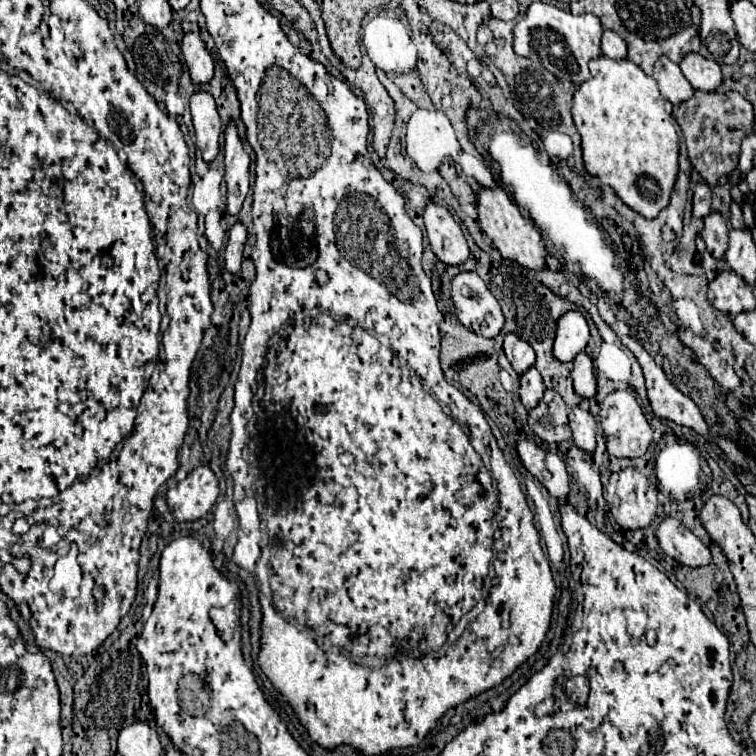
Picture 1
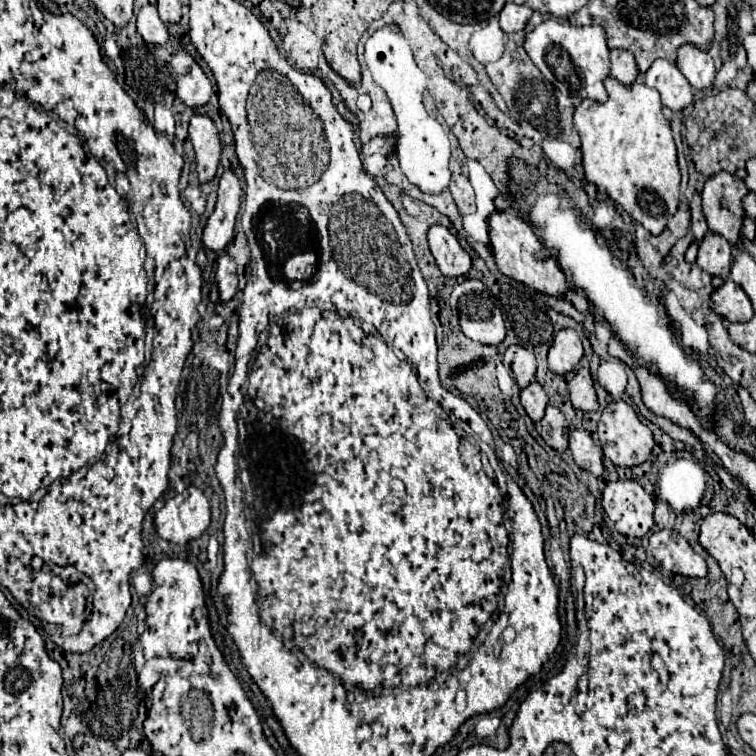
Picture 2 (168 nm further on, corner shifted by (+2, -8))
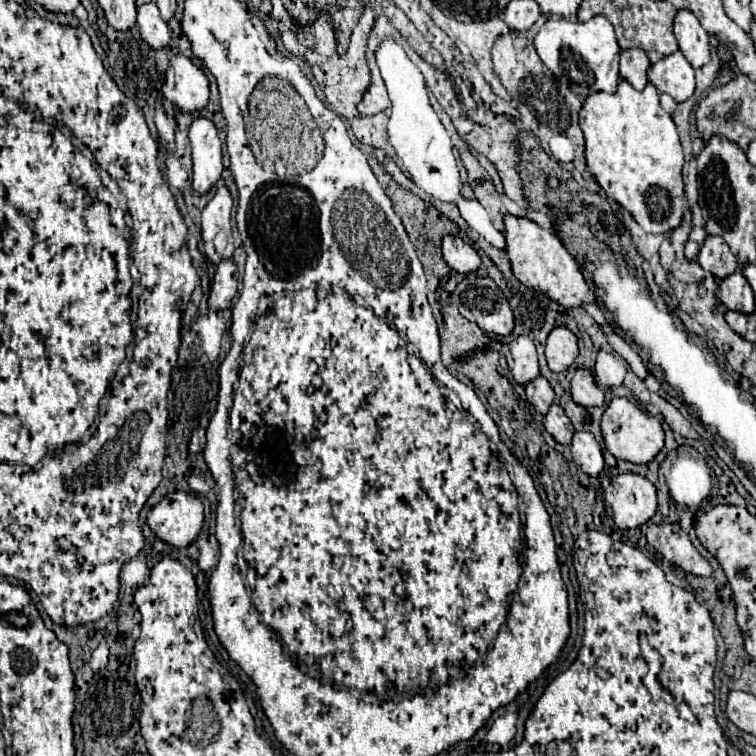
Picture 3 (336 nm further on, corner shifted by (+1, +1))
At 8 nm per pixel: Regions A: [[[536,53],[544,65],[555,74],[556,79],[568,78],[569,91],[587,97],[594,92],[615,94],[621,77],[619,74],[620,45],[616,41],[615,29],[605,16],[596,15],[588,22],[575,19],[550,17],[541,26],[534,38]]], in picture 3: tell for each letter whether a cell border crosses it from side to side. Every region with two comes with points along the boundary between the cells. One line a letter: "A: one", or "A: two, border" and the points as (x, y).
A: one

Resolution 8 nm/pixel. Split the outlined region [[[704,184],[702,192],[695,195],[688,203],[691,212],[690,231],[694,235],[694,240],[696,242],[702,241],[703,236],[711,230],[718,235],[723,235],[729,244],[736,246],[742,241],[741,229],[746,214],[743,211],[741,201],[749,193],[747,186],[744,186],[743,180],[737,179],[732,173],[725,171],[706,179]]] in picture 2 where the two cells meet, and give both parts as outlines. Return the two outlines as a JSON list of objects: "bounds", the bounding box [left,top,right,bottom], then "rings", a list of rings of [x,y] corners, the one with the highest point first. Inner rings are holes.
[{"bounds":[700,171,749,246],"rings":[[[725,171],[706,179],[704,184],[700,195],[708,229],[736,246],[742,241],[741,229],[746,214],[741,201],[749,193],[747,186],[743,180]]]},{"bounds":[688,194,710,242],"rings":[[[700,194],[695,195],[688,203],[691,215],[690,231],[694,235],[694,240],[700,242],[703,236],[710,231],[707,226],[705,214],[702,211],[702,198]]]}]

